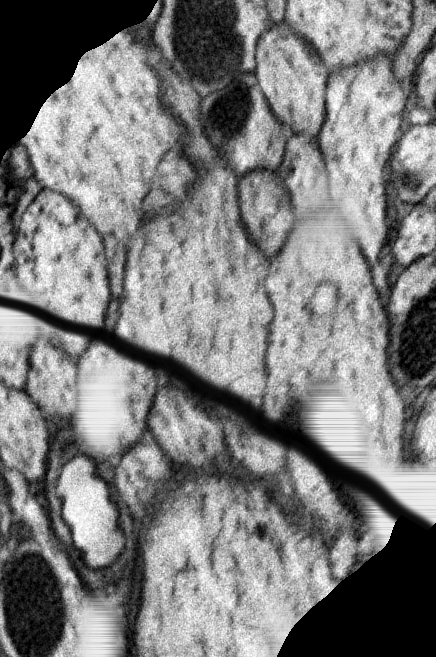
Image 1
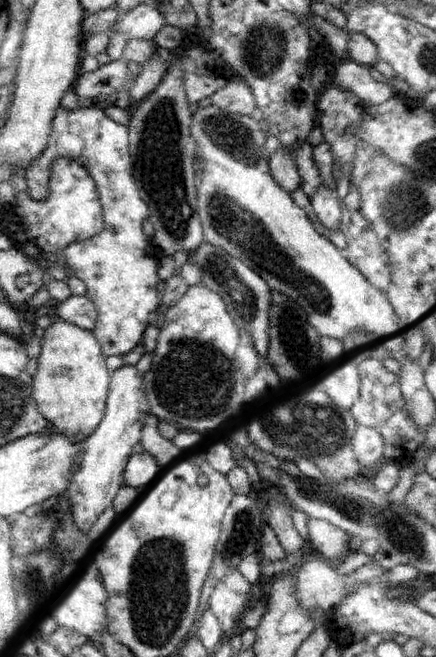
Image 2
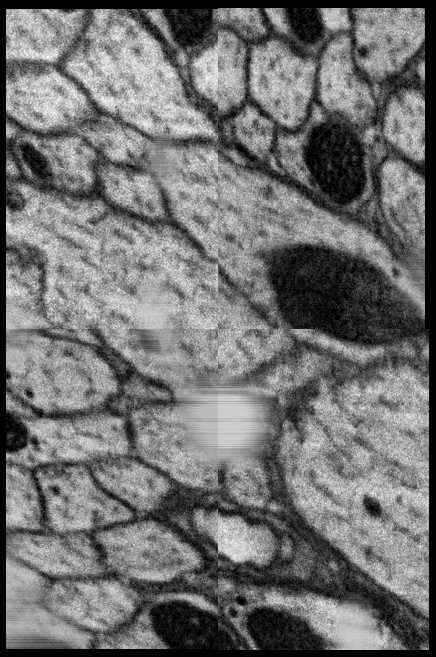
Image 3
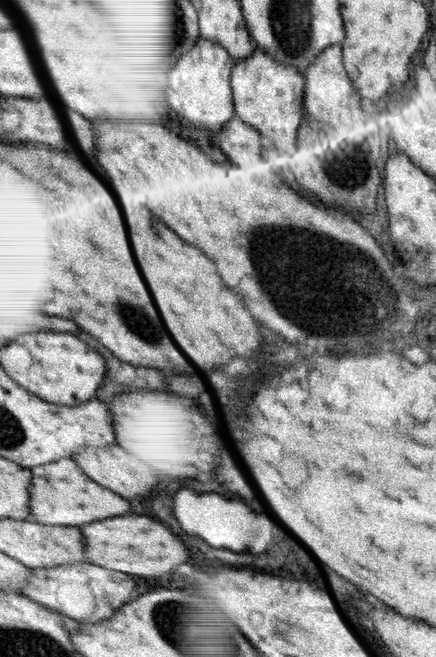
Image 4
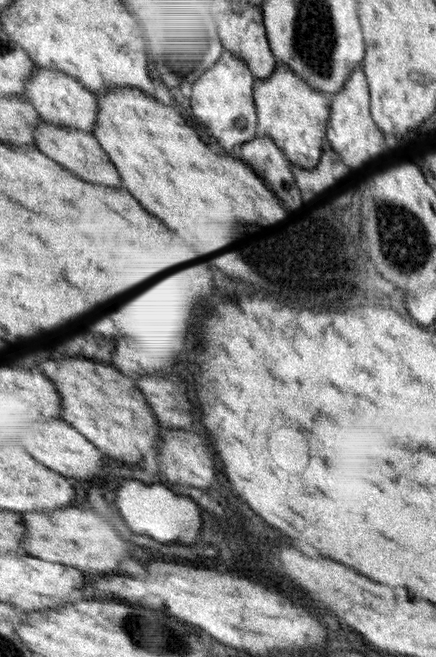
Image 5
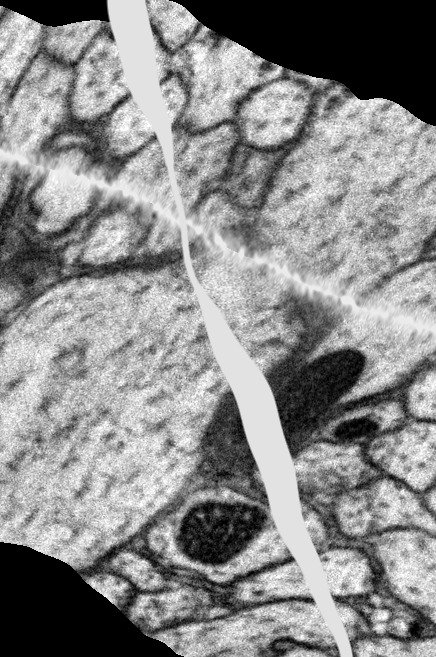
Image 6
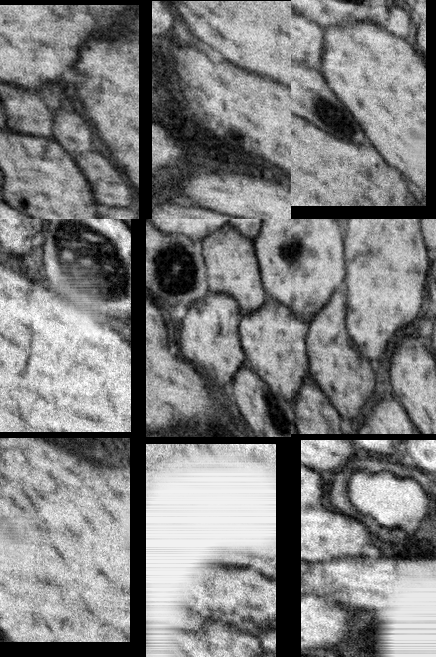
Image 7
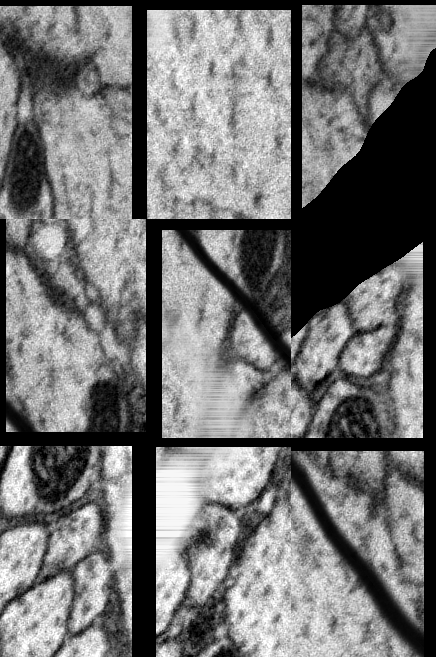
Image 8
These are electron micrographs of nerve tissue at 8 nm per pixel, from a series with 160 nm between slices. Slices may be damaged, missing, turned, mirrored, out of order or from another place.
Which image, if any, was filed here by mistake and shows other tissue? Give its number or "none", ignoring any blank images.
2

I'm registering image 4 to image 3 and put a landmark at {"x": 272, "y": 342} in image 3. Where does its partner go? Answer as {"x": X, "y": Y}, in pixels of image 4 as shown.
{"x": 272, "y": 356}

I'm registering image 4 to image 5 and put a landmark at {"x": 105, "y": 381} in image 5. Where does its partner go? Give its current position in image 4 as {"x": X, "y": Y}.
{"x": 129, "y": 394}

